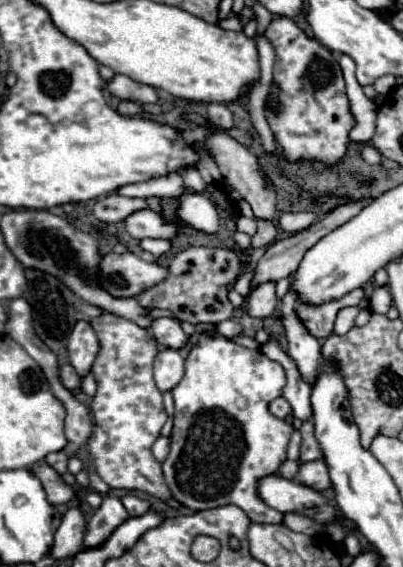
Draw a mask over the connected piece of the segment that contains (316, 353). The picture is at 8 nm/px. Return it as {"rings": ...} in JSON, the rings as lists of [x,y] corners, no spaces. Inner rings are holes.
{"rings":[[[288,291],[286,297],[282,299],[282,317],[284,317],[284,331],[288,339],[288,355],[294,359],[302,381],[310,383],[316,381],[316,373],[320,373],[320,343],[316,337],[312,337],[302,321],[294,313],[294,303],[298,301],[294,291]]]}

